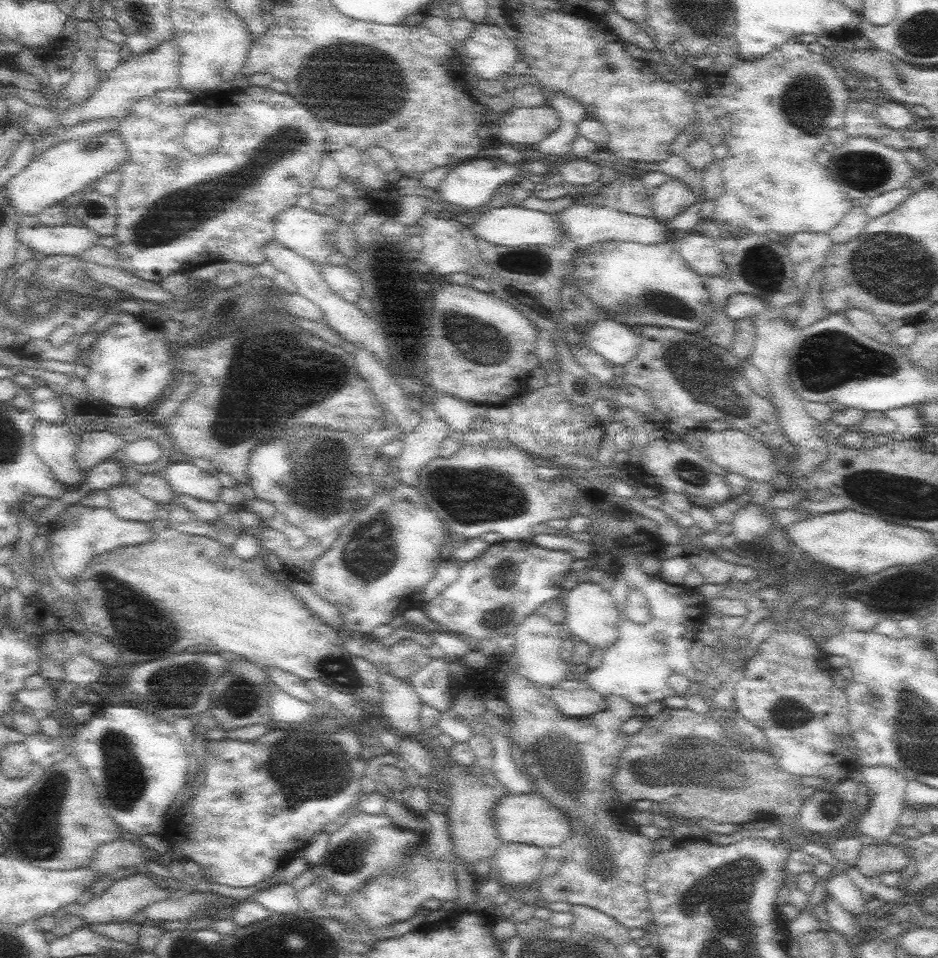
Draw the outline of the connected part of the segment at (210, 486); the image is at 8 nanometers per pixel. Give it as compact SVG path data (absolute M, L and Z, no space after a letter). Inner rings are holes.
M170 464L165 476L176 495L186 494L214 503L220 500L223 487L218 476L208 474L194 464Z

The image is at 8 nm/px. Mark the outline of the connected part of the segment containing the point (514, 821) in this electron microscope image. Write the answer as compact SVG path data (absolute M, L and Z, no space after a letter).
M536 793L513 795L500 798L496 806L496 827L501 843L528 843L548 849L561 845L570 837L572 821L560 807L550 799Z

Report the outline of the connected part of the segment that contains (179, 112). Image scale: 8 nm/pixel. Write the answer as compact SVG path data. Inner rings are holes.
M250 86L250 88L244 89L232 88L224 92L215 91L204 96L214 96L214 98L208 98L204 102L200 102L200 100L195 98L188 102L188 104L171 106L162 102L156 94L154 96L146 96L146 98L140 98L134 104L134 108L132 108L131 114L127 115L127 118L118 122L117 132L124 140L124 146L128 150L128 159L126 159L126 163L122 163L115 170L115 172L122 174L122 184L115 196L118 215L116 215L116 232L113 236L116 239L115 250L118 254L117 267L133 276L144 278L148 282L159 282L159 280L175 273L190 274L201 265L206 265L213 261L231 260L256 267L266 263L268 258L262 252L262 247L266 243L270 243L272 239L276 239L276 234L274 234L274 221L276 221L276 217L280 216L280 213L288 209L288 207L294 207L296 201L298 201L298 195L310 192L317 184L321 160L326 152L327 134L321 123L316 119L316 116L311 114L310 110L304 104L300 104L296 98L292 98L290 93L282 94L282 92L276 92L272 86L266 86L266 88ZM197 117L203 117L210 120L210 122L216 122L223 131L222 142L216 148L216 152L206 154L206 156L192 154L184 142L185 126L188 125L190 120ZM170 160L178 162L178 166L171 166Z

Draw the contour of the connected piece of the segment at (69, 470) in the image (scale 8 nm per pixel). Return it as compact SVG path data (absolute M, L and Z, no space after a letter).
M38 419L34 427L36 455L56 474L66 488L80 487L86 473L76 465L75 455L81 436L64 423L48 423Z

